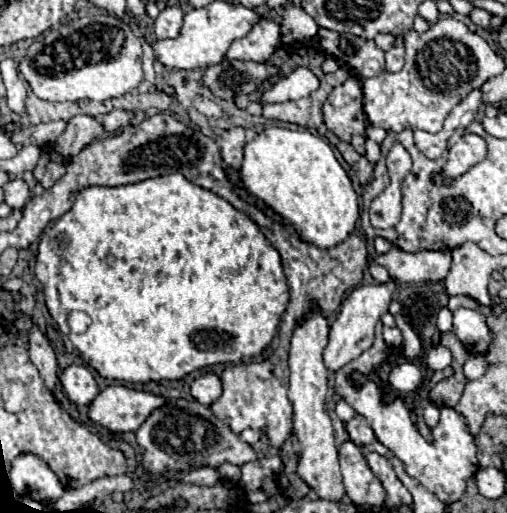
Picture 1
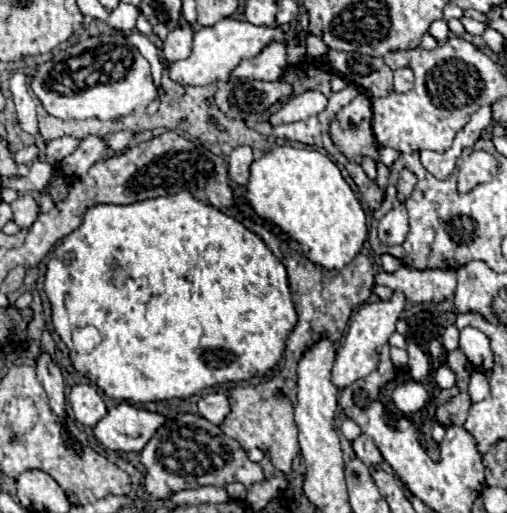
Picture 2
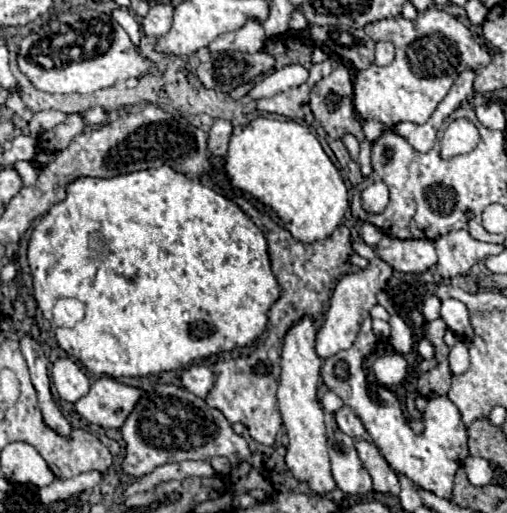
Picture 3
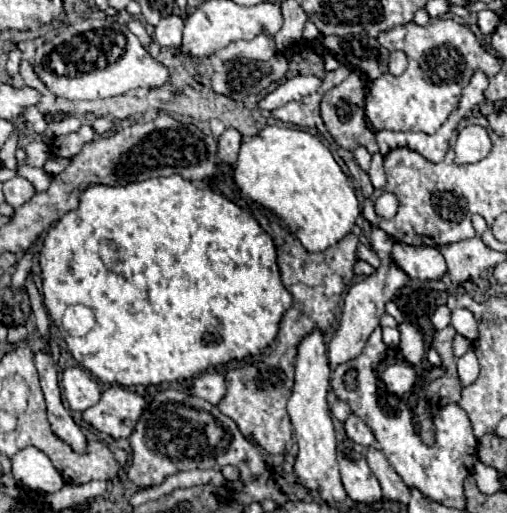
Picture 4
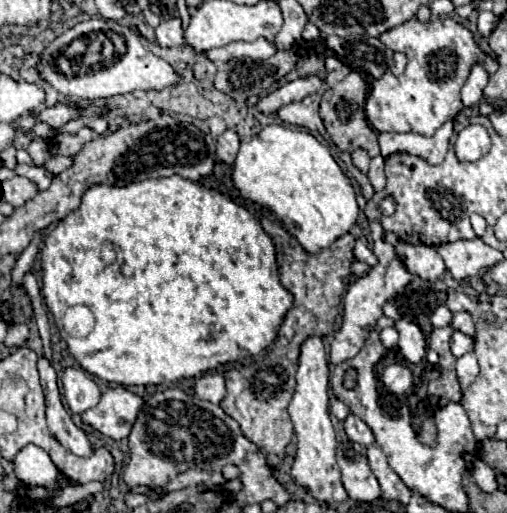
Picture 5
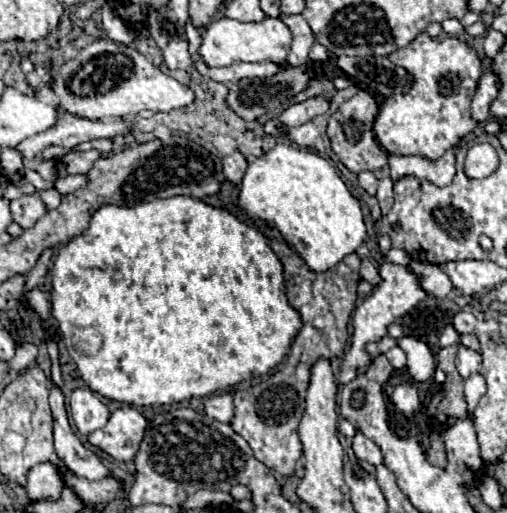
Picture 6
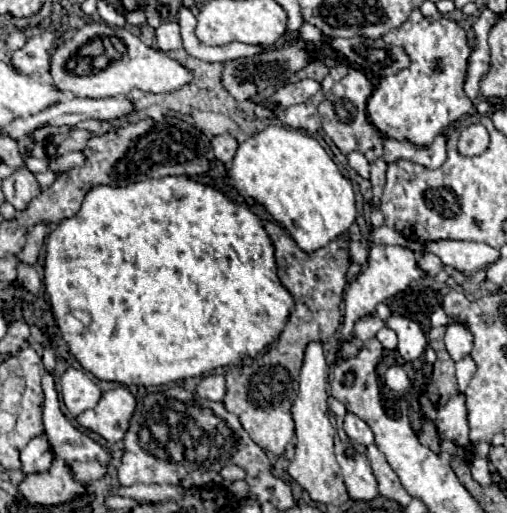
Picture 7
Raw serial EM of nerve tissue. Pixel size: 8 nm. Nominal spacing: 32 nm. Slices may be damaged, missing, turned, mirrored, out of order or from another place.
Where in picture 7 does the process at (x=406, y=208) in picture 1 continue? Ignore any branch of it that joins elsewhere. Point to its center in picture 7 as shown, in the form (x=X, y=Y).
(x=469, y=199)

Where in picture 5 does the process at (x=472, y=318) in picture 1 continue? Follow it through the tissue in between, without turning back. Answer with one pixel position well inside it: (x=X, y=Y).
(x=462, y=321)

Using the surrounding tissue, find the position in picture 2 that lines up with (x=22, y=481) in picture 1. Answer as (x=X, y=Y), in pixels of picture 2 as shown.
(x=29, y=499)

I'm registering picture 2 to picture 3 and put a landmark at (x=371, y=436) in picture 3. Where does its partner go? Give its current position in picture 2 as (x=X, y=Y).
(x=388, y=464)

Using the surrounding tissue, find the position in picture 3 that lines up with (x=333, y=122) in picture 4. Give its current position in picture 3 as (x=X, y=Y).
(x=322, y=113)

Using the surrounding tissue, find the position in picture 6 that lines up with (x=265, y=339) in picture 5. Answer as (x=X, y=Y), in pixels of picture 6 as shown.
(x=273, y=359)

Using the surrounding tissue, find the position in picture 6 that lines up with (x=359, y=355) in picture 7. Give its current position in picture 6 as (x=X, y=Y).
(x=367, y=375)

